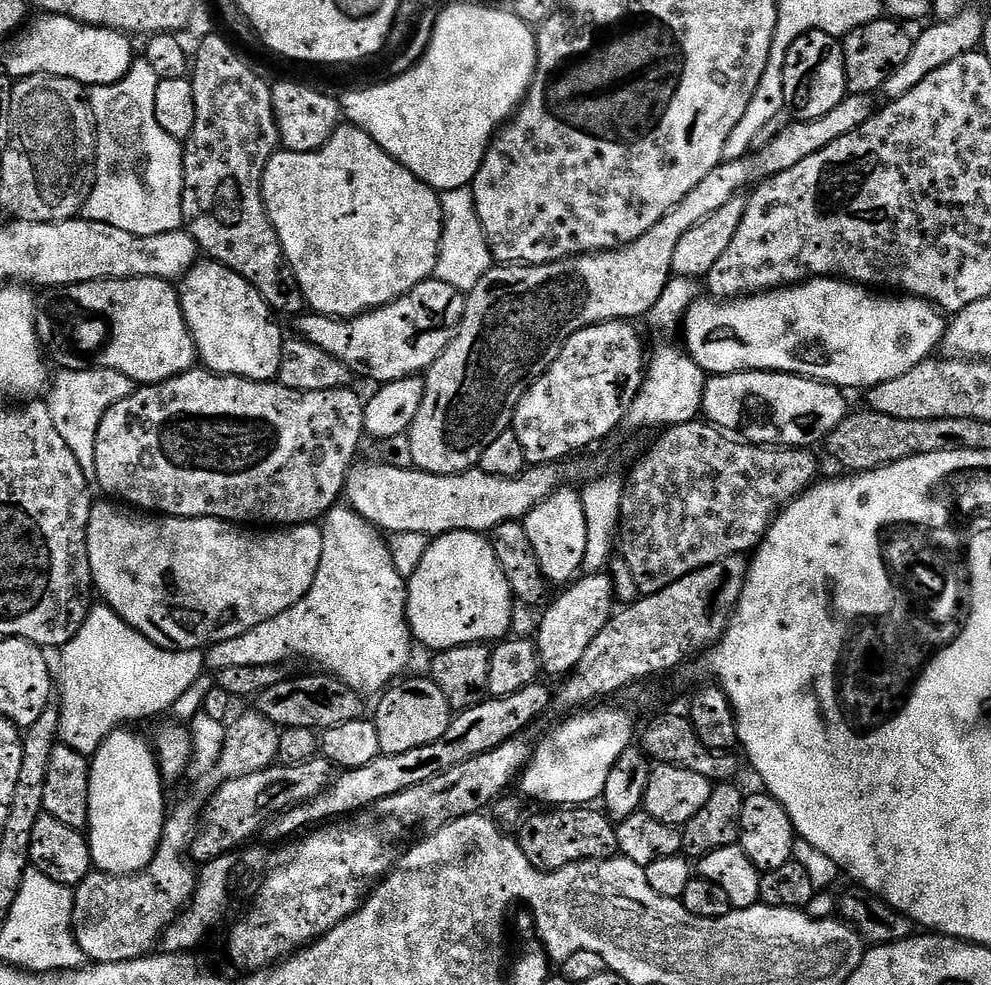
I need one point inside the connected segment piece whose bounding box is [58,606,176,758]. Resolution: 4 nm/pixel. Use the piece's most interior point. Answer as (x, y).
(102, 681)

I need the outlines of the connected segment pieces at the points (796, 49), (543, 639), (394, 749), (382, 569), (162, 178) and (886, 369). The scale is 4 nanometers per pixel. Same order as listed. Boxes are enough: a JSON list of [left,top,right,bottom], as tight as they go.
[[784,32,848,121],[540,574,617,677],[374,678,454,756],[206,506,414,694],[83,58,185,236],[682,278,946,390]]

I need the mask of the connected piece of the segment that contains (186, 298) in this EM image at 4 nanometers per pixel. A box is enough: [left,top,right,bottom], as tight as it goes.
[178,263,286,382]

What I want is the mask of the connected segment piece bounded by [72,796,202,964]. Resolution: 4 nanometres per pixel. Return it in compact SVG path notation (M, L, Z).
M192 796L184 800L176 809L171 809L165 819L164 832L160 836L160 847L154 858L143 872L135 876L109 876L106 872L93 870L82 883L75 885L74 899L76 905L72 911L72 931L76 934L76 941L85 957L97 964L117 964L127 960L139 960L141 956L151 953L152 948L161 943L166 929L172 925L178 913L187 908L189 901L196 892L198 883L197 869L187 864L190 860L190 845L198 832L198 825L202 820L202 800Z

